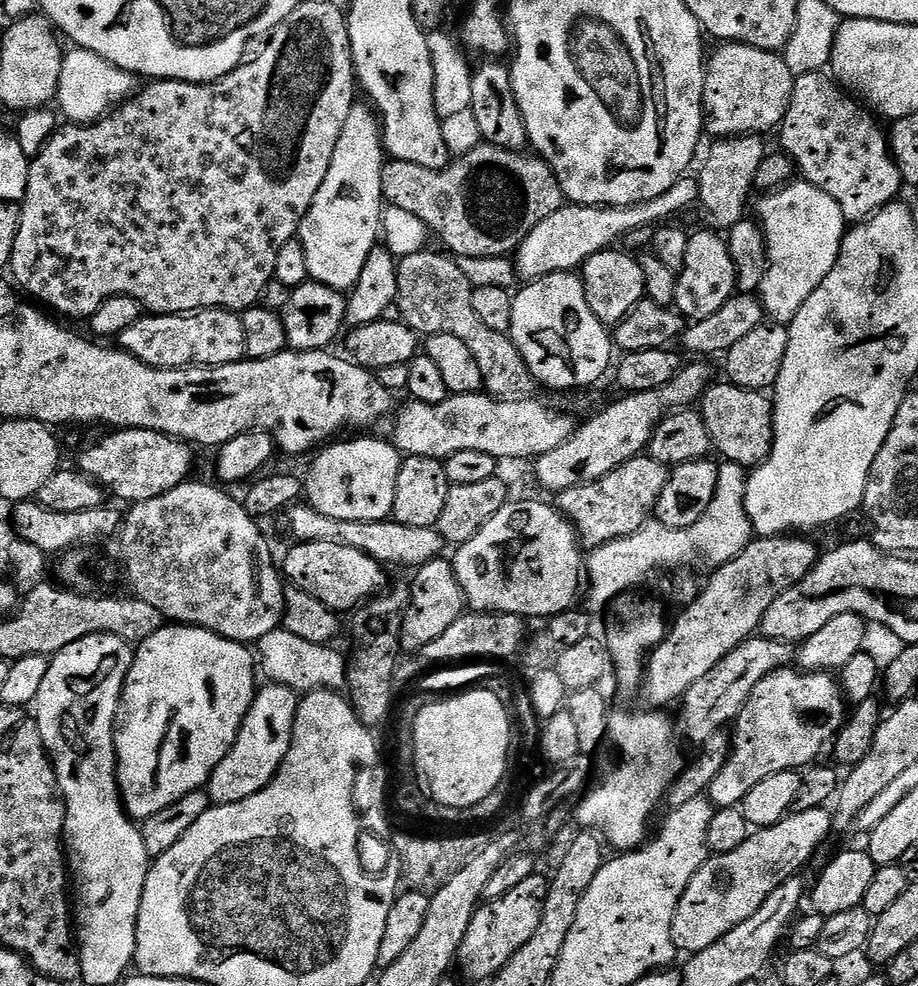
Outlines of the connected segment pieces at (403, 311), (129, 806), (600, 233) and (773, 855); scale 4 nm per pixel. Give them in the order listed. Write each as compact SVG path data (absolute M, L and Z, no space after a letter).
M421 250L399 257L394 301L394 308L400 311L399 319L413 332L424 336L433 336L439 332L454 334L454 338L461 340L472 351L477 361L506 359L508 352L510 353L509 341L503 335L500 337L492 329L495 327L491 323L480 320L478 314L474 314L474 310L463 299L455 300L452 297L451 280L458 279L460 272L456 268L448 268L454 263L453 257L440 252Z
M160 626L147 633L139 641L140 649L136 652L136 657L132 660L132 665L128 668L128 677L124 680L124 705L120 712L120 729L116 732L116 777L115 783L118 785L121 801L129 817L137 818L143 813L148 814L155 810L164 800L164 783L168 780L168 771L173 768L176 772L192 772L196 764L192 760L200 760L204 756L204 751L211 744L216 744L224 736L224 731L233 724L238 714L243 713L249 707L250 701L254 696L254 687L252 688L252 668L254 672L254 656L247 652L245 645L239 640L227 640L225 636L214 634L205 628L193 628L191 626Z
M571 202L561 203L561 208L548 212L528 233L520 244L520 252L532 264L541 264L544 270L564 270L571 260L583 262L596 252L605 251L622 236L618 225L624 214L618 206L585 206Z
M790 815L761 832L753 831L741 845L721 851L720 856L709 855L683 885L670 912L670 939L679 951L680 948L685 954L701 951L739 925L739 920L745 921L760 904L758 894L767 896L774 884L772 875L777 874L786 850L798 840L802 831L800 815Z

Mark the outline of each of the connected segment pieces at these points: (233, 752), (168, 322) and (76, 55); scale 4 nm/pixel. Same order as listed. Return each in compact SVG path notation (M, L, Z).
M268 682L263 686L265 688L255 693L250 707L239 721L240 733L237 734L232 749L221 758L220 765L212 772L210 797L213 805L245 800L246 797L265 788L284 760L285 749L292 735L298 698L293 689L287 688L285 684Z
M194 308L190 312L165 312L163 314L144 314L140 319L133 321L132 324L127 324L123 329L118 332L118 344L123 348L125 352L129 352L134 358L138 358L144 364L149 364L155 368L186 368L189 366L195 366L197 364L229 364L234 359L237 359L238 348L232 345L232 332L228 327L233 327L234 316L231 316L231 311L224 308Z
M73 47L71 51L65 51L59 61L54 100L60 103L59 115L64 115L65 121L90 122L109 106L115 105L130 90L128 88L134 76L133 73L115 68L110 61L84 48Z

